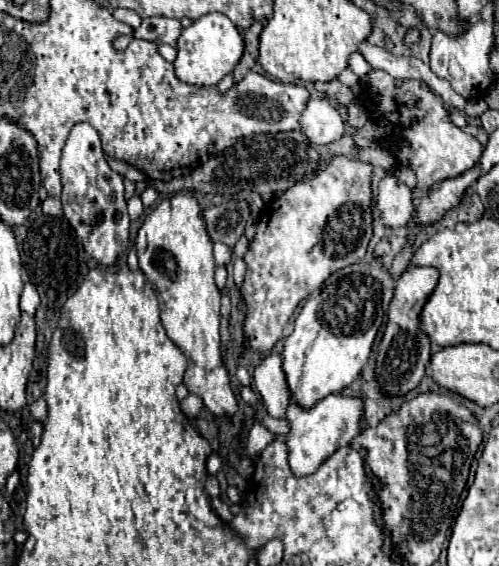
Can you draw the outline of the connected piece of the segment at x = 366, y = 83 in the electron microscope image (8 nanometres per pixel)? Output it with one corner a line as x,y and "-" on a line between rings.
372,69
370,73
358,77
358,85
350,89
354,93
368,93
372,97
374,119
400,127
404,151
398,151
398,161
402,167
406,165
414,171
420,189
428,189
442,179
458,177
478,163
482,155
482,145
450,121
448,109
444,107
442,99
420,81
398,81
386,71

